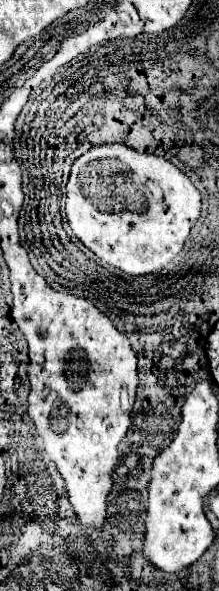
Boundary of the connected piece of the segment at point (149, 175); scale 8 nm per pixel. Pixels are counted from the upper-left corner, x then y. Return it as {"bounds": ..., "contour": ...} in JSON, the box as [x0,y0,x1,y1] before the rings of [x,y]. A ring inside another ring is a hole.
{"bounds":[65,143,200,275],"contour":[[[108,143],[92,147],[74,161],[65,209],[74,235],[92,253],[96,251],[96,257],[128,275],[150,275],[168,267],[172,255],[180,255],[200,215],[200,199],[190,179],[164,157]],[[128,209],[132,209],[132,217]]]}

